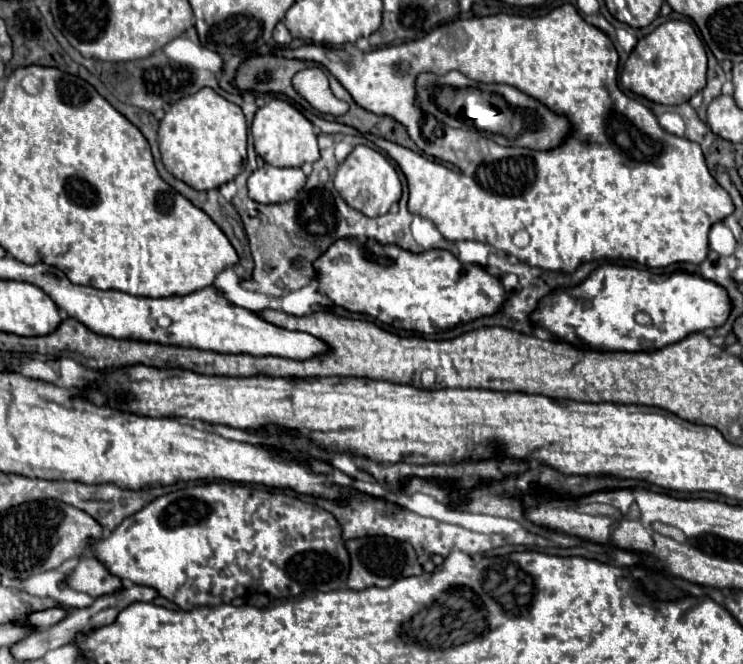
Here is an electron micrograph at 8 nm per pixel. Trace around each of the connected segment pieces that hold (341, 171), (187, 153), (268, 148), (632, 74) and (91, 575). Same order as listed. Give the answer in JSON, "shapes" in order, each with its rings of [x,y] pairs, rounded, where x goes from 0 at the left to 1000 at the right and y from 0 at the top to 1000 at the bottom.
{"shapes":[[[[478,220],[464,244],[456,247],[451,262],[451,283],[472,313],[489,319],[491,325],[521,322],[526,307],[540,298],[540,271],[532,253],[515,232],[497,220]]],[[[271,133],[225,166],[214,190],[214,226],[225,259],[262,286],[284,286],[314,271],[327,256],[332,200],[330,175],[319,157],[306,154],[287,133]]],[[[367,148],[357,160],[351,160],[343,169],[341,187],[338,187],[338,202],[343,214],[346,232],[367,250],[405,250],[410,244],[424,244],[429,241],[429,223],[427,223],[427,202],[424,190],[386,151]]],[[[900,30],[857,63],[847,90],[841,93],[836,127],[838,133],[876,154],[911,160],[949,133],[949,111],[952,81],[935,42],[922,30]]],[[[125,837],[106,840],[106,849],[96,861],[90,880],[98,889],[114,892],[125,901],[147,898],[147,895],[166,889],[166,877],[157,867],[149,867],[149,861],[144,861],[136,843],[128,843]]]]}

